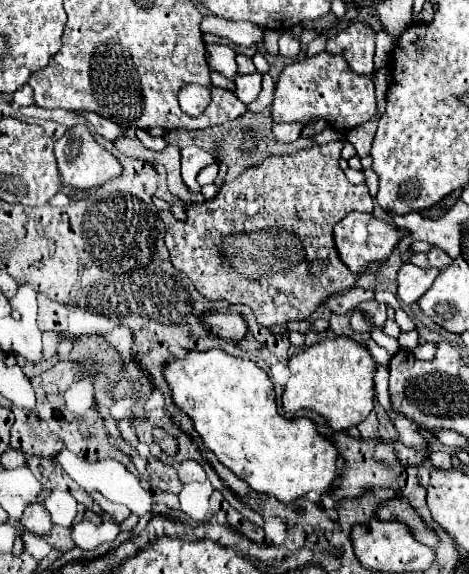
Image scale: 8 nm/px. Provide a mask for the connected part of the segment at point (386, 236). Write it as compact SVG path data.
M350 212L344 220L340 220L334 226L334 240L336 240L338 254L352 272L362 272L364 266L368 262L374 262L374 260L384 262L390 256L390 252L394 250L394 246L402 238L406 238L408 234L410 234L408 230L398 228L398 226L390 226L384 220L378 220L378 218L374 218L372 214L366 214L366 212Z

